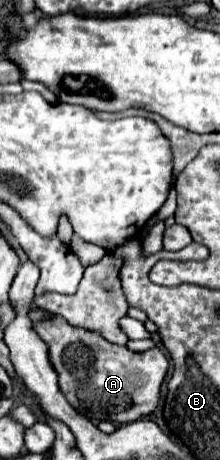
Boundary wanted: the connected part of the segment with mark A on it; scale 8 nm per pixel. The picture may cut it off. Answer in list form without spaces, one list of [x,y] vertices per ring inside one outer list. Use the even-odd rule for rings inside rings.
[[[60,315],[36,321],[34,329],[48,345],[48,357],[58,373],[58,385],[68,403],[90,421],[128,423],[150,415],[160,399],[160,387],[168,371],[168,359],[160,349],[142,353],[108,343],[94,331],[72,327]]]

